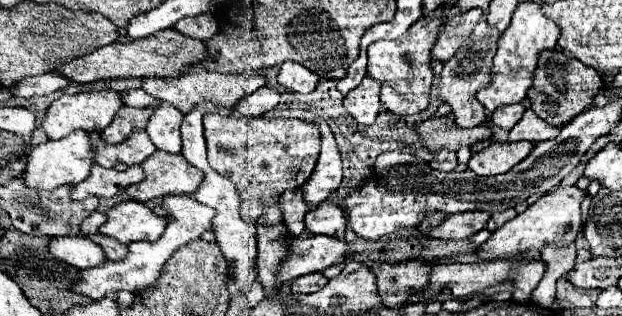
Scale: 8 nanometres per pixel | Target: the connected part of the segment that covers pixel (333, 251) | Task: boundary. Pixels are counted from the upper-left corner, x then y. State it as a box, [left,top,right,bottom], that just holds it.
[279,236,351,282]

